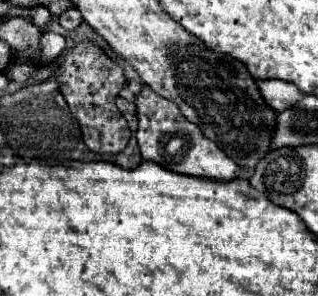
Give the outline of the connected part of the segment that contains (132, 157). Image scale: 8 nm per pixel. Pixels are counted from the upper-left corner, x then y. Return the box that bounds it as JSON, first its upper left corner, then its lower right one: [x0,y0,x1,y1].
[116,136,140,168]

